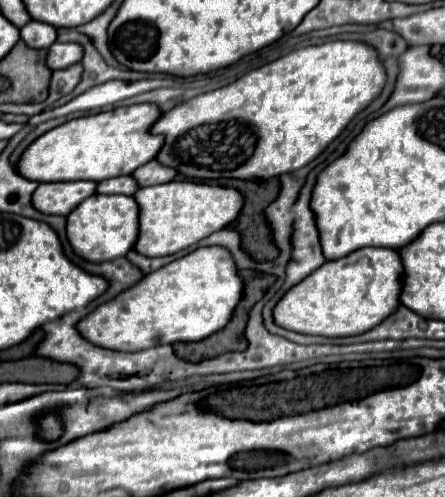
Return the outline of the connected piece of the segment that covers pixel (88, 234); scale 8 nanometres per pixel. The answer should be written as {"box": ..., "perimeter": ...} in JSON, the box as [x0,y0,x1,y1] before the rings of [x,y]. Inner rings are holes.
{"box":[66,195,140,263],"perimeter":[[[92,195],[86,201],[82,201],[70,215],[66,223],[66,233],[70,239],[70,245],[74,247],[76,255],[100,263],[110,261],[116,257],[124,257],[130,249],[134,249],[134,243],[138,239],[140,231],[140,211],[134,197],[124,195]]]}

